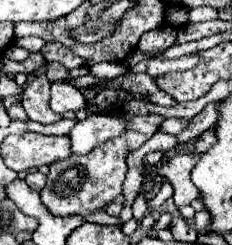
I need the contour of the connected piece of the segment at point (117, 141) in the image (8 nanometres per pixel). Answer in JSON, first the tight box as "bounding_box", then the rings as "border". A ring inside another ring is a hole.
{"bounding_box":[41,110,163,216],"border":[[[111,110],[109,114],[115,116],[125,116],[129,118],[133,124],[133,130],[113,138],[109,142],[105,142],[103,146],[91,150],[89,154],[83,156],[69,156],[65,160],[57,160],[53,162],[49,168],[49,176],[47,176],[47,184],[41,190],[41,200],[43,204],[55,214],[55,216],[69,216],[69,214],[87,214],[87,212],[95,212],[107,204],[111,204],[121,192],[123,192],[123,182],[127,176],[127,152],[141,148],[159,128],[159,124],[163,122],[163,116],[129,116],[125,110]]]}

